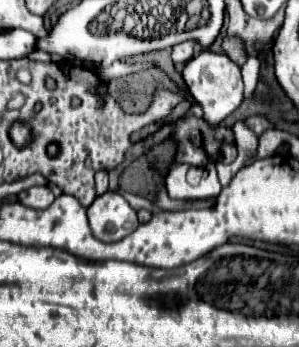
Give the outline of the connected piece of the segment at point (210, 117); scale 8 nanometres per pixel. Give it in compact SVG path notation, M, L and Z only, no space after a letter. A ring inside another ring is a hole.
M210 50L198 52L182 70L182 78L188 86L188 92L192 98L202 106L204 110L204 120L208 126L218 128L226 116L230 116L244 100L244 84L242 84L242 74L240 66L232 62L226 54L216 54Z

